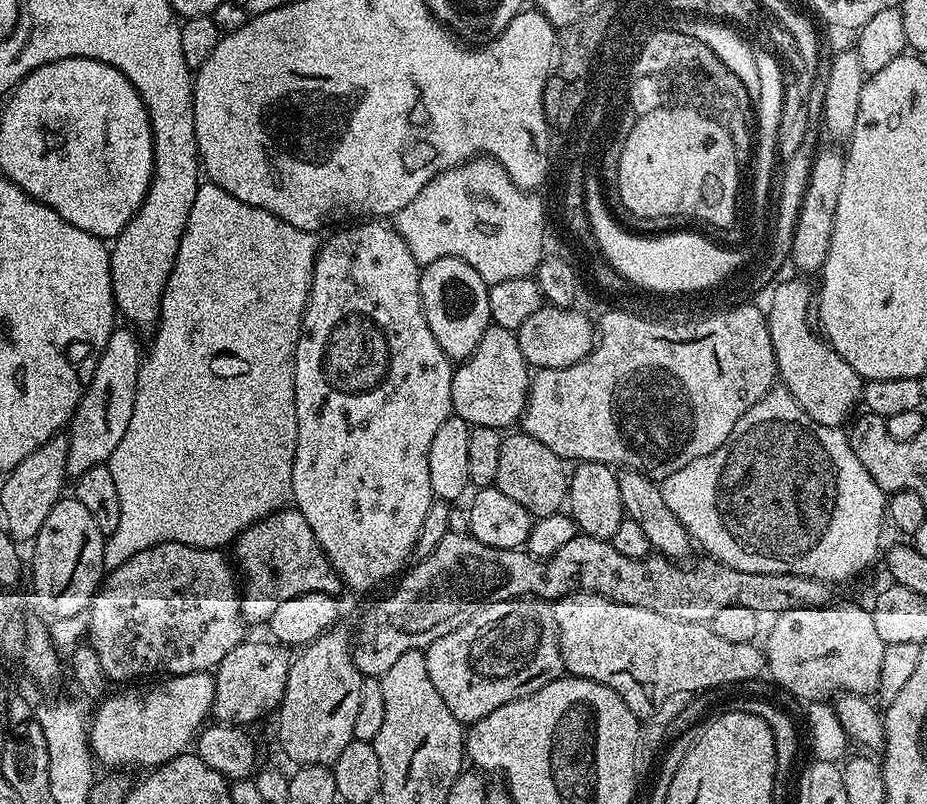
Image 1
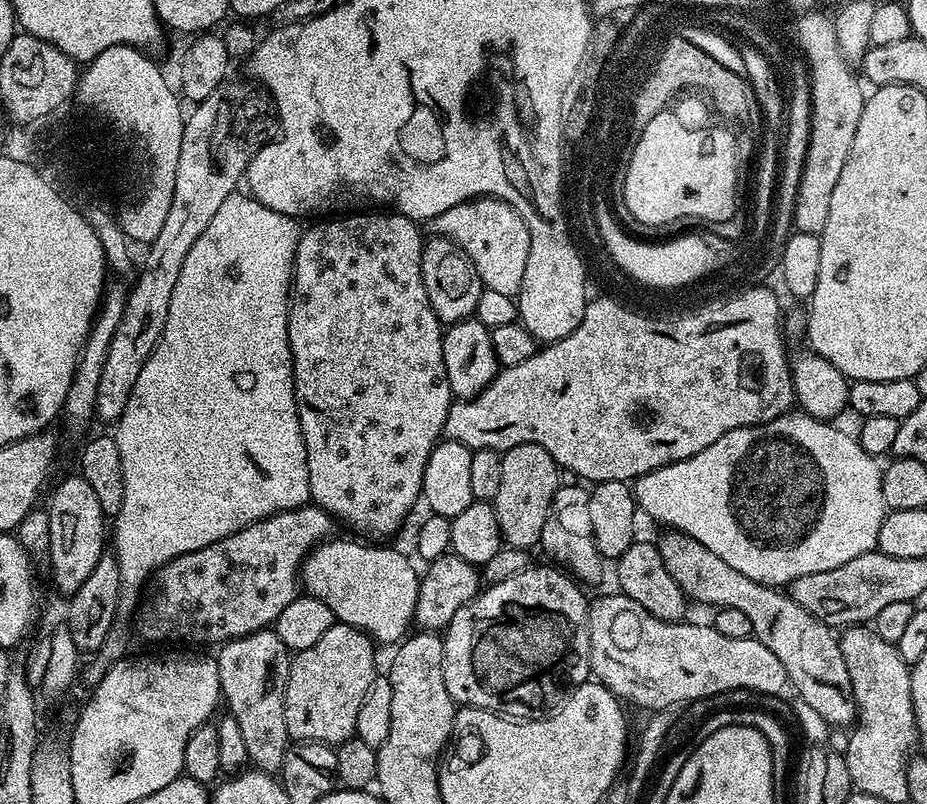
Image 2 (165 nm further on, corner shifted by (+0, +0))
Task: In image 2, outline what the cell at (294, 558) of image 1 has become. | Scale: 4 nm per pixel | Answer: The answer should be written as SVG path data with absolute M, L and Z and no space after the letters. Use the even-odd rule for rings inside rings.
M329 538L316 545L304 557L300 570L303 591L326 602L339 623L362 629L377 645L399 645L414 624L420 593L418 568L416 572L402 553L379 548L376 545L379 543L336 539Z

